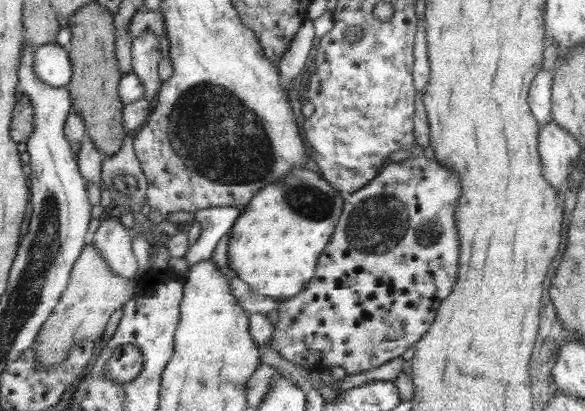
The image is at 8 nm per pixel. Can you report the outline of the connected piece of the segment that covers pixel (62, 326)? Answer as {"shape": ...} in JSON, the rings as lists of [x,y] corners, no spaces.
{"shape":[[[92,242],[84,248],[80,259],[75,263],[68,291],[64,293],[56,311],[48,319],[36,339],[36,360],[41,368],[53,368],[68,360],[69,352],[77,344],[92,341],[99,343],[107,330],[109,318],[122,310],[138,292],[138,282],[121,278],[112,272],[101,250]]]}

